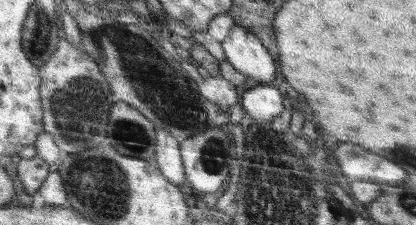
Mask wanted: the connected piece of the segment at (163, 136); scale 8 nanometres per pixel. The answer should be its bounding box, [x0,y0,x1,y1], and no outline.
[154,128,187,186]

